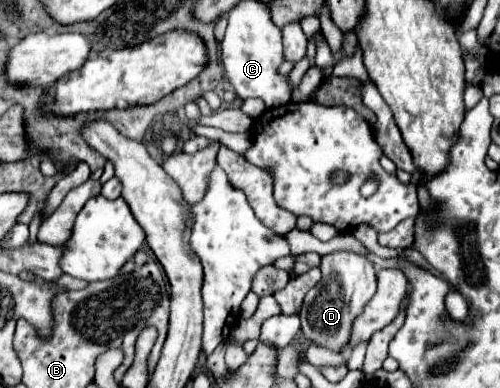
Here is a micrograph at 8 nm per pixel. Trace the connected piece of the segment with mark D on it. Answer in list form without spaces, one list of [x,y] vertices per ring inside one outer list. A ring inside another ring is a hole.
[[[334,252],[322,256],[320,270],[322,270],[322,280],[306,294],[300,310],[300,322],[302,322],[300,332],[306,340],[322,348],[342,352],[348,346],[356,316],[360,316],[364,304],[368,304],[368,300],[376,292],[376,272],[366,258],[354,252]]]

